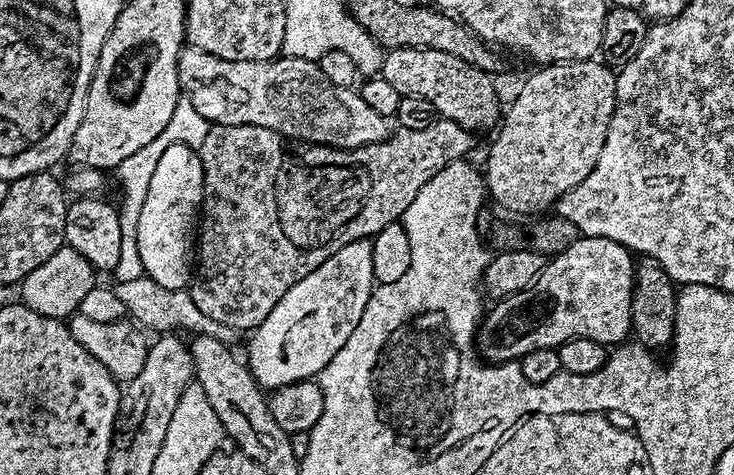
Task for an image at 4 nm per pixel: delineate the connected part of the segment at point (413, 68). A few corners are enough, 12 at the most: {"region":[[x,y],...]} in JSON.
{"region":[[433,48],[385,51],[401,96],[479,134],[497,127],[489,73]]}

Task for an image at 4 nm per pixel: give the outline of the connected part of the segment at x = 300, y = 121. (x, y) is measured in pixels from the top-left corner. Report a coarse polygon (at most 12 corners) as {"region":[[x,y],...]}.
{"region":[[186,46],[181,93],[209,125],[357,148],[389,117],[314,60]]}

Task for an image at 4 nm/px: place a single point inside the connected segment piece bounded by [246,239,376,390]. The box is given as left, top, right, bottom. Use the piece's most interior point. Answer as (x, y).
(313, 319)

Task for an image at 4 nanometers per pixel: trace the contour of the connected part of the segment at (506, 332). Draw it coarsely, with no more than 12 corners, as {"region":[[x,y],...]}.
{"region":[[581,236],[483,313],[493,364],[632,331],[634,256]]}

